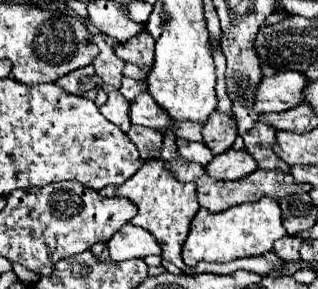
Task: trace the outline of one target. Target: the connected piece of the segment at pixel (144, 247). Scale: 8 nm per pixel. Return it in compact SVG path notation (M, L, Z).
M127 224L109 240L109 256L117 262L129 258L147 258L151 254L161 256L161 246L147 230Z

